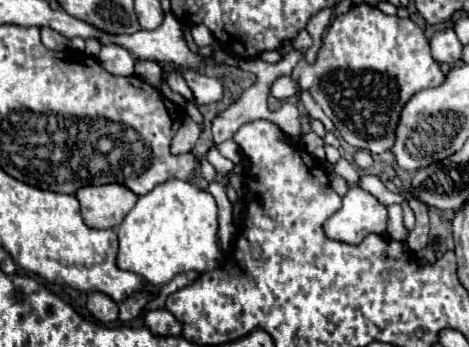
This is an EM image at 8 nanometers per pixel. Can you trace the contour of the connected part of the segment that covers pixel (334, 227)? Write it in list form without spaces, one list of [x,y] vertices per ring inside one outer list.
[[[352,186],[342,198],[342,208],[326,220],[324,232],[332,240],[360,244],[372,232],[386,232],[386,206],[362,188]]]

